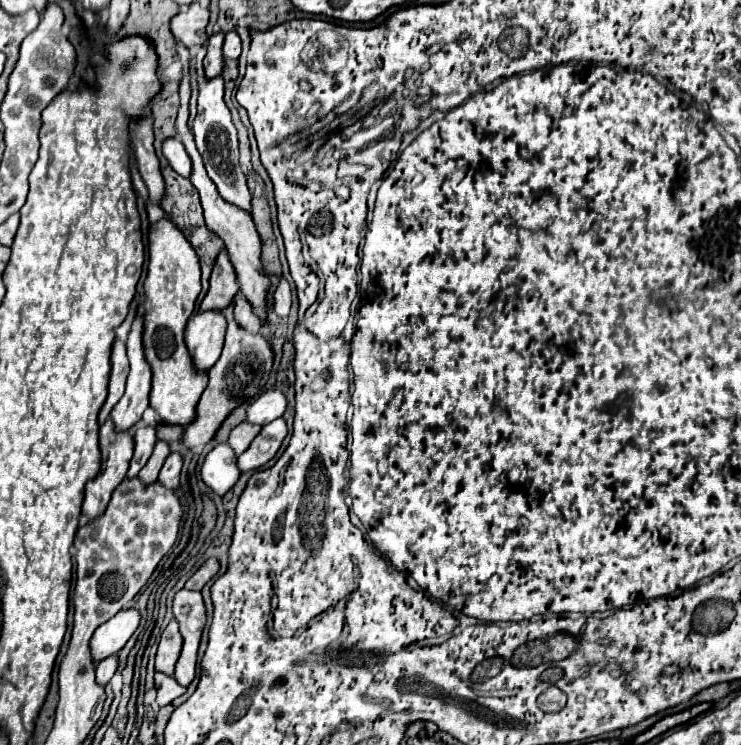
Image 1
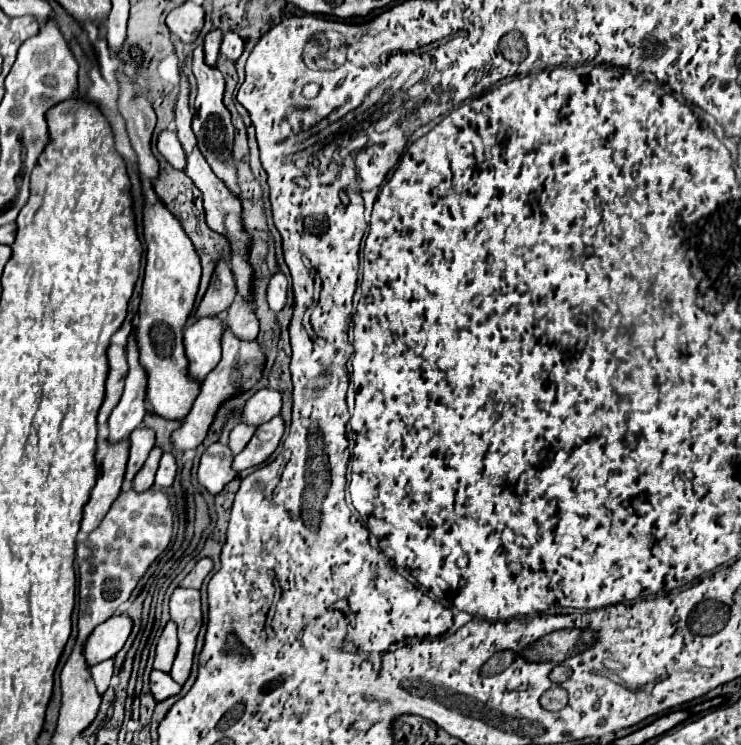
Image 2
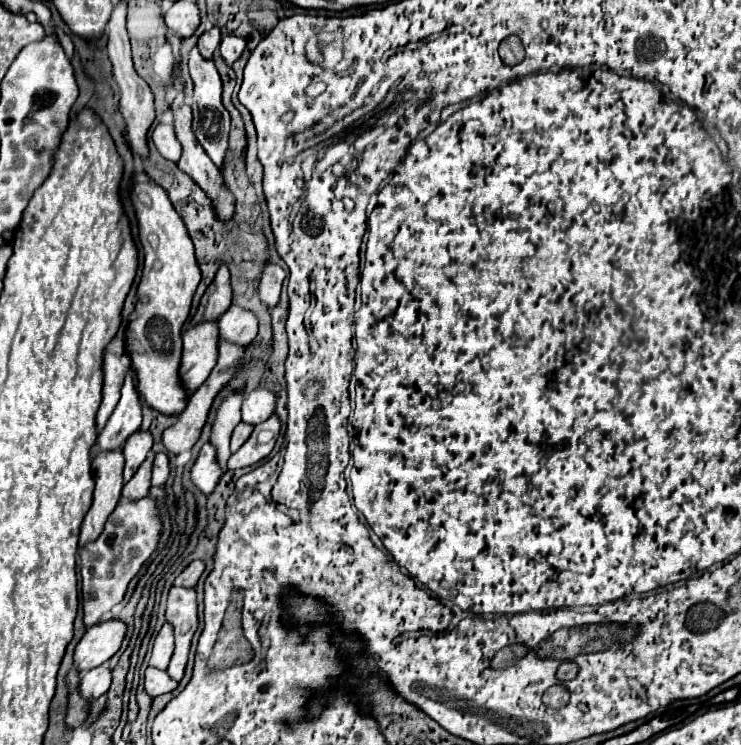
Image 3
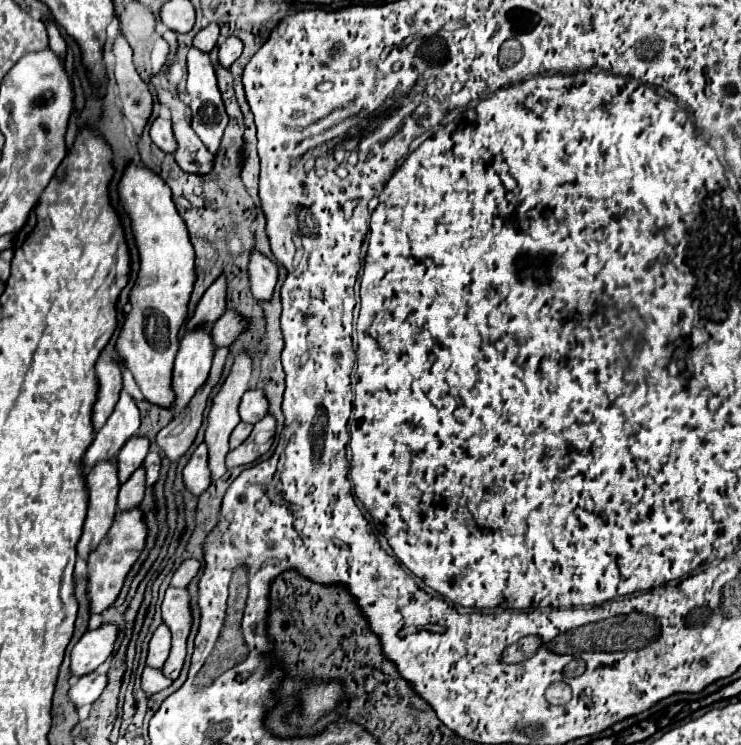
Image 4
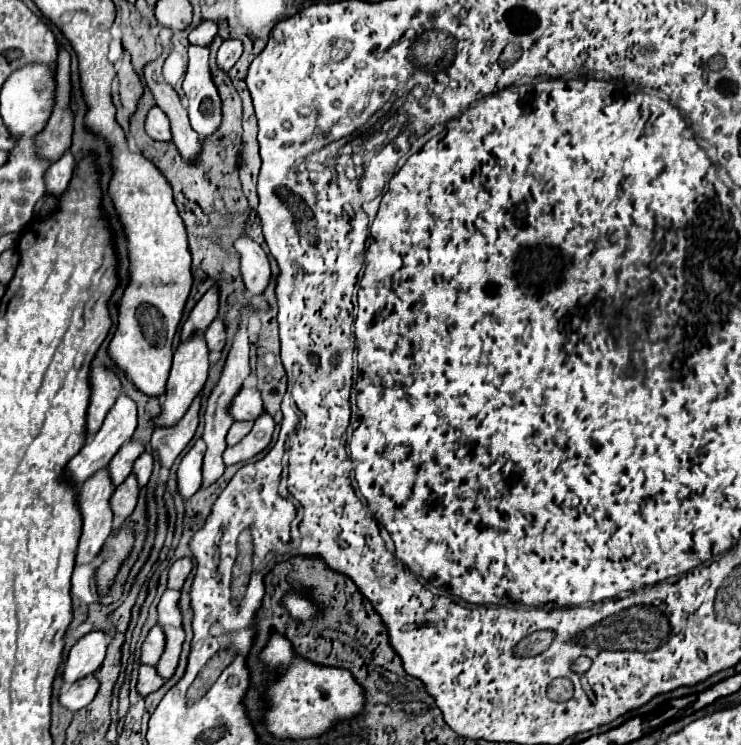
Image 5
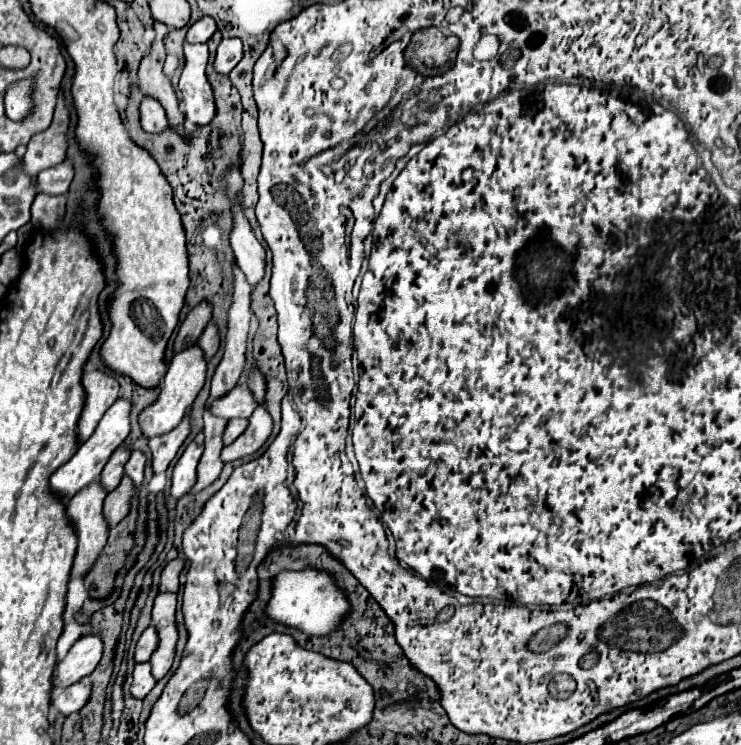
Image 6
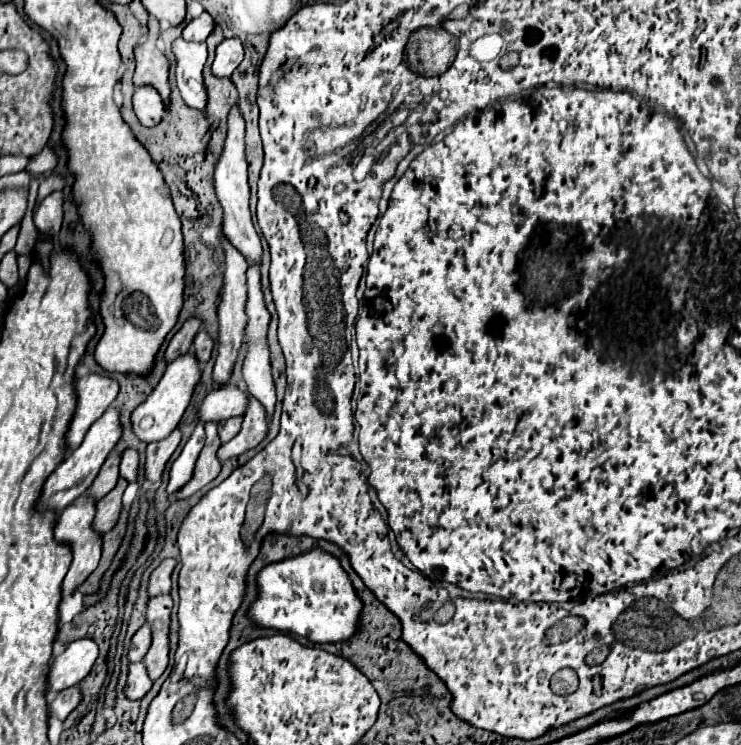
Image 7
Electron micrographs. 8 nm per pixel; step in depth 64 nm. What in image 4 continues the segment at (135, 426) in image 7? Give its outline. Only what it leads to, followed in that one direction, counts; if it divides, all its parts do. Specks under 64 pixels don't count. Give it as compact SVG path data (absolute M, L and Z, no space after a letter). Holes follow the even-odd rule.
M194 330L184 334L180 350L176 354L172 376L172 390L176 396L172 402L174 414L180 414L188 406L188 400L196 394L196 390L206 382L212 364L212 354L214 344L210 332Z

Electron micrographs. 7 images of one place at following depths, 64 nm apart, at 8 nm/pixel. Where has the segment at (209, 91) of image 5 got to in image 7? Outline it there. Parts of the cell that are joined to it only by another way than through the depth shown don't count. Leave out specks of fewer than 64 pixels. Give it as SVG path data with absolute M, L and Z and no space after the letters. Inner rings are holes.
M176 38L172 42L172 52L176 56L176 82L178 82L180 96L190 108L202 110L206 106L206 90L202 82L206 44L186 42L182 38Z

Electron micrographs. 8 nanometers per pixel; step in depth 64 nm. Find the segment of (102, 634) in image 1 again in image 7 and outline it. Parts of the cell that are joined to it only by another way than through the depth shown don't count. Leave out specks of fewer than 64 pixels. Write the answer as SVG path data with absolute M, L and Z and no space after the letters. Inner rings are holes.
M90 638L74 640L66 646L60 656L54 656L50 662L50 672L46 676L46 686L52 692L76 686L82 678L88 676L94 660L98 656L98 646Z

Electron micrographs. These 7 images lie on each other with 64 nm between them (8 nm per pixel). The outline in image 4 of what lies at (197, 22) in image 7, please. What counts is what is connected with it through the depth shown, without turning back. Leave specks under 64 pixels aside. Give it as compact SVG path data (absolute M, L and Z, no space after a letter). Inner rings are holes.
M208 24L206 28L202 28L196 36L194 36L194 46L198 48L198 50L202 50L202 52L210 52L212 48L214 48L214 44L218 42L218 34L220 34L220 30L218 30L218 24Z

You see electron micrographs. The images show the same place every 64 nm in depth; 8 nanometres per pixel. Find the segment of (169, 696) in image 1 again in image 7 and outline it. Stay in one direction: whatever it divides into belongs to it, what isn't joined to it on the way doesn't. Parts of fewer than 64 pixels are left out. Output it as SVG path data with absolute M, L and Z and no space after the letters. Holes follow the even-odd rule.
M142 662L130 664L128 678L124 686L124 694L128 700L140 700L152 688L152 680L146 674L146 666Z

